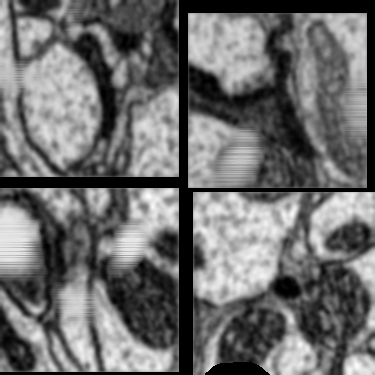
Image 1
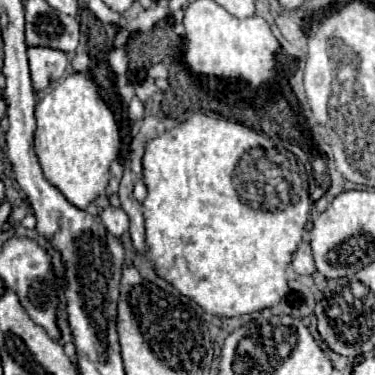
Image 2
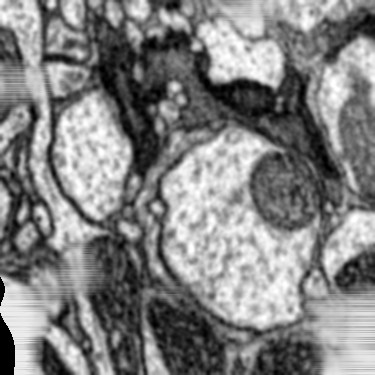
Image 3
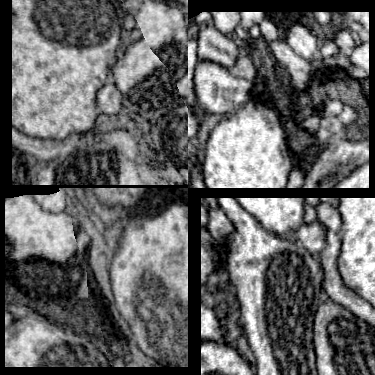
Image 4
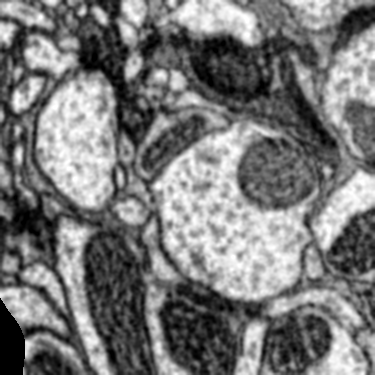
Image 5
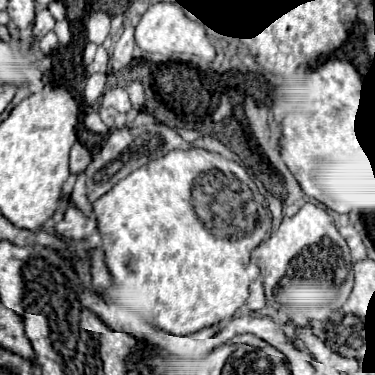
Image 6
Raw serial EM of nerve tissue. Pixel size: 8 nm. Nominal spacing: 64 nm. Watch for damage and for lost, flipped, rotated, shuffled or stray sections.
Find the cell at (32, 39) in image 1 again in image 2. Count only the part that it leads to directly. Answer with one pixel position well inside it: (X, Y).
(47, 65)

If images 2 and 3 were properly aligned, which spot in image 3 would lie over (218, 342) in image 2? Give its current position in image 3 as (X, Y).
(232, 364)

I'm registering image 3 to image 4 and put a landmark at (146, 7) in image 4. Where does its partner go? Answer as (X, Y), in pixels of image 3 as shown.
(355, 208)

